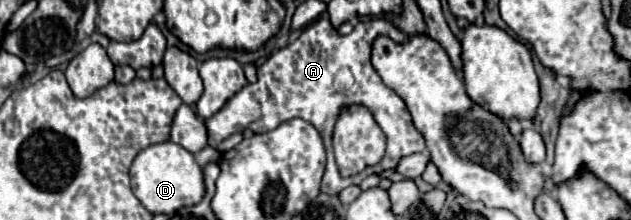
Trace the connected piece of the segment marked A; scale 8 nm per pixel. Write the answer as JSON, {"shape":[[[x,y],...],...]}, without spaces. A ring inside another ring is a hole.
{"shape":[[[327,17],[317,19],[315,23],[303,29],[297,41],[277,51],[267,63],[263,63],[257,69],[259,77],[257,83],[247,83],[239,93],[235,93],[225,103],[225,107],[219,113],[211,117],[211,123],[209,119],[205,121],[209,131],[209,145],[217,147],[229,135],[241,133],[245,129],[251,129],[253,133],[267,133],[273,131],[283,121],[295,117],[305,119],[313,123],[315,129],[321,133],[327,149],[327,169],[321,183],[321,191],[327,195],[339,195],[339,191],[343,191],[345,187],[359,185],[367,177],[367,175],[355,175],[343,179],[337,171],[335,157],[331,151],[331,135],[337,123],[337,115],[341,113],[343,107],[349,105],[367,107],[373,113],[373,117],[379,121],[379,127],[387,137],[387,153],[383,161],[377,167],[373,167],[373,173],[381,173],[383,169],[395,169],[399,165],[399,159],[425,151],[425,139],[415,129],[407,105],[399,95],[395,95],[395,91],[385,87],[385,83],[379,79],[379,73],[371,65],[371,43],[375,43],[379,35],[387,35],[399,45],[407,41],[407,37],[385,19],[359,21],[349,35],[339,35],[339,31],[331,25]],[[341,67],[347,67],[353,75],[351,89],[335,89],[335,75]]]}

